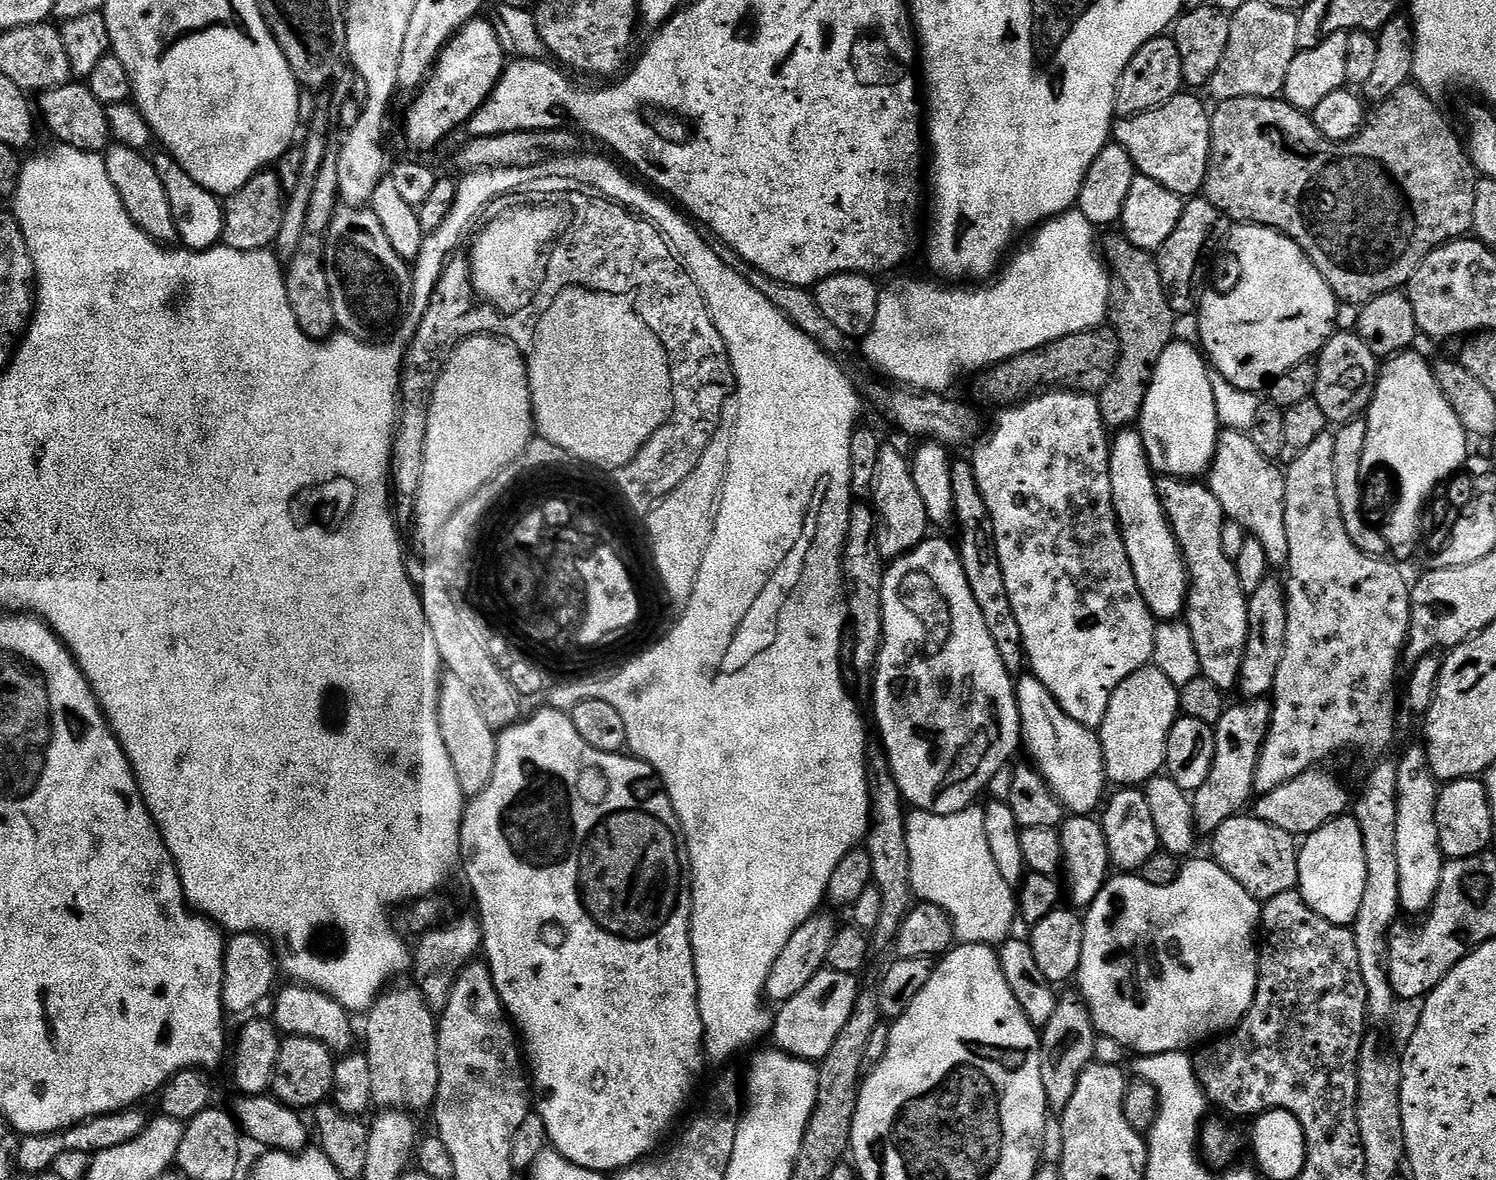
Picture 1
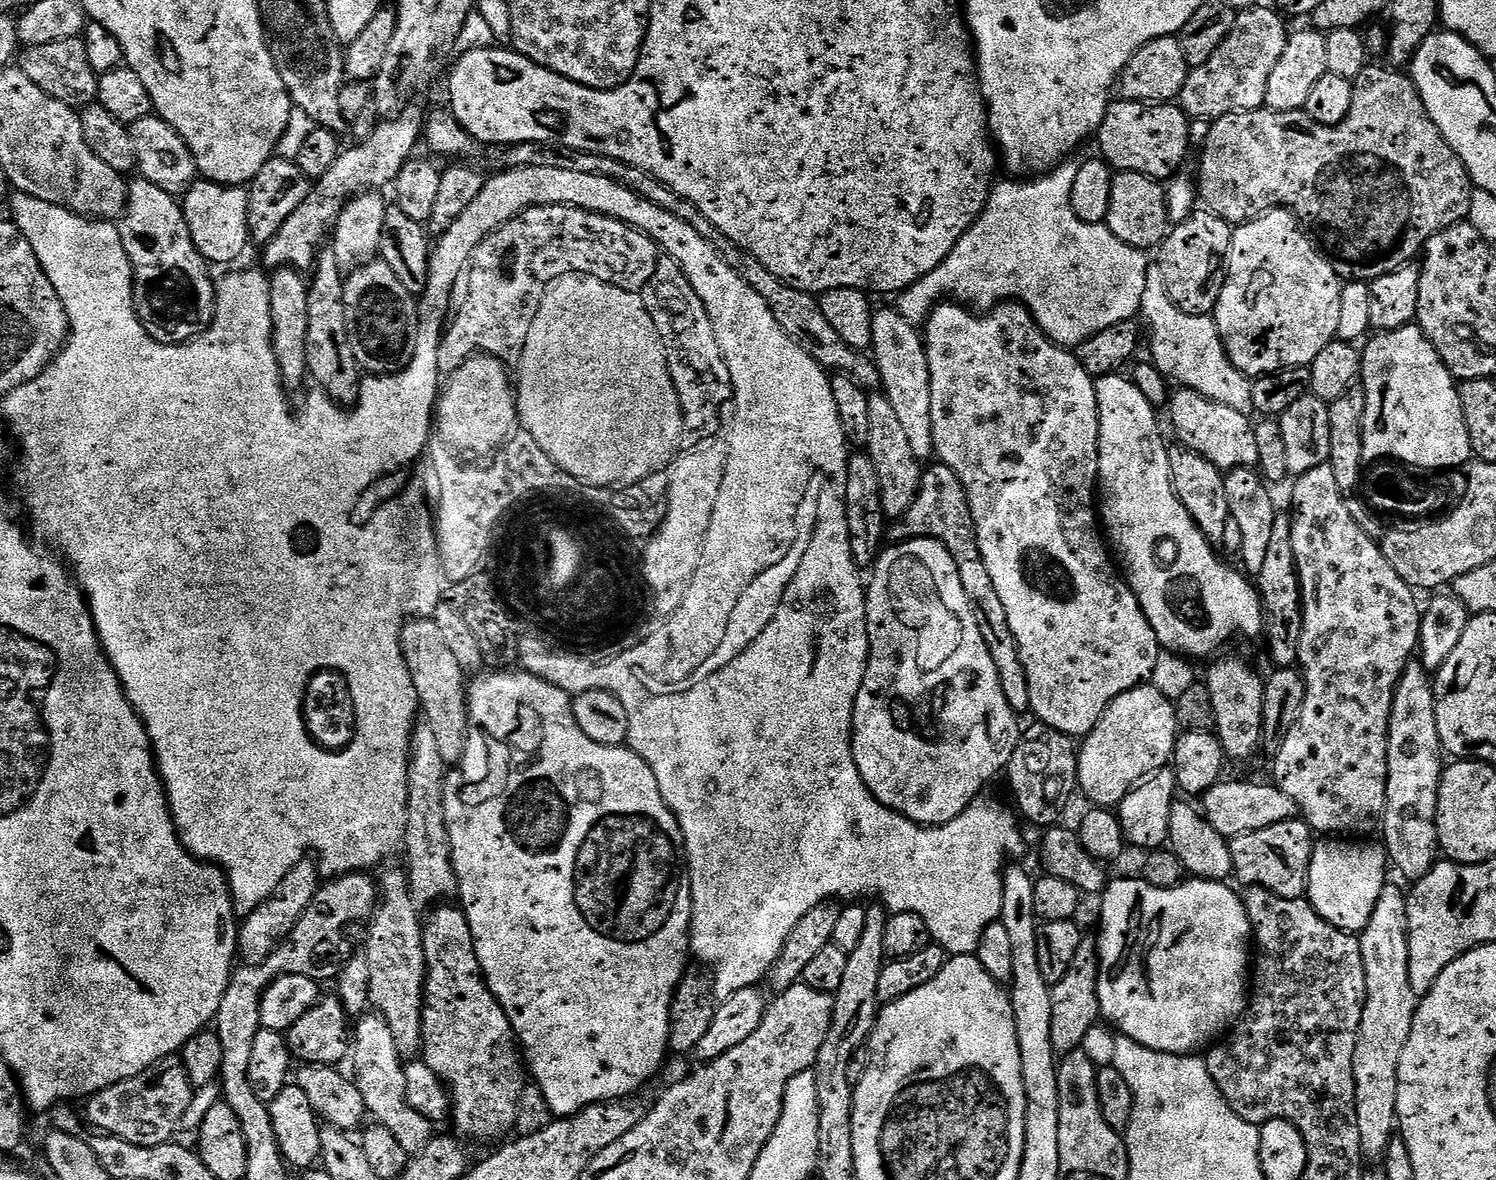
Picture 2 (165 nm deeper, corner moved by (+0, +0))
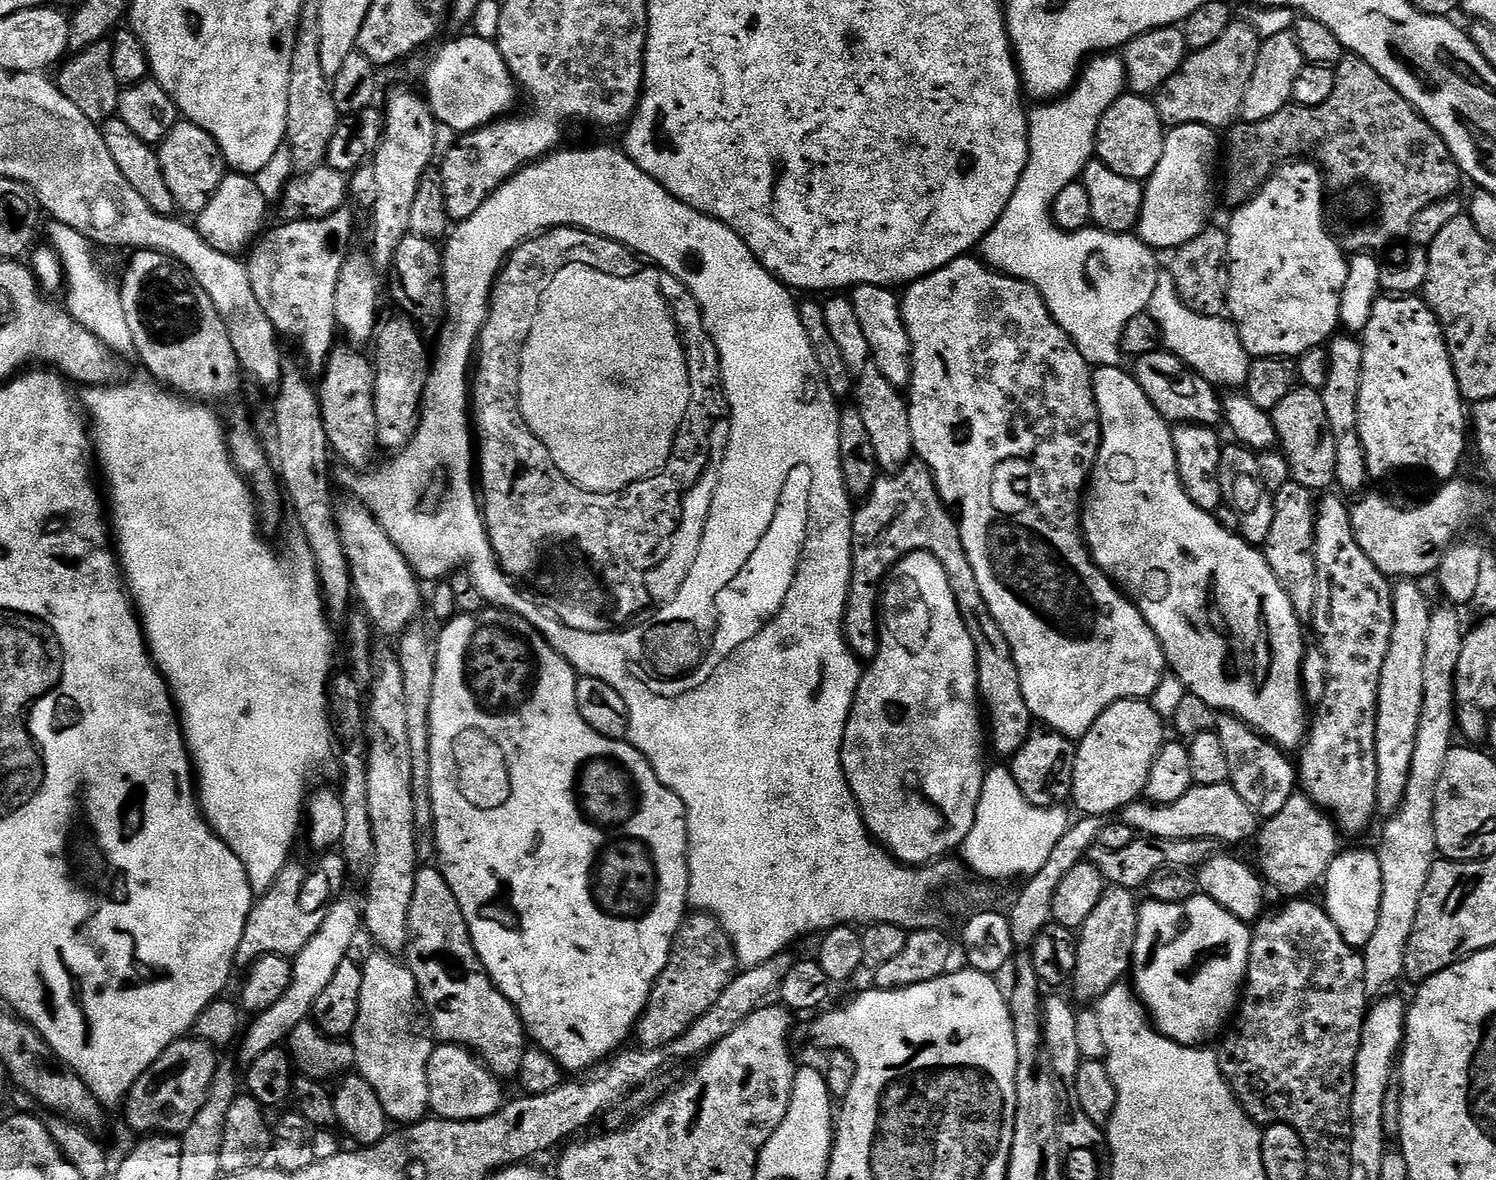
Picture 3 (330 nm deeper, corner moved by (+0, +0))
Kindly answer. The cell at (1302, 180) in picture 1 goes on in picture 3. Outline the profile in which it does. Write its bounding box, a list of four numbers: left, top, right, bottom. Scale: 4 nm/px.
[1222,54,1462,254]

